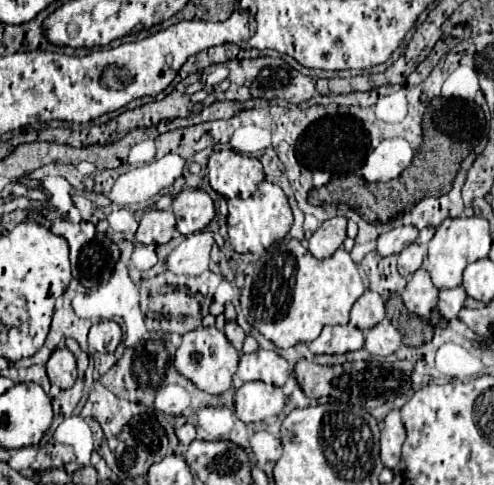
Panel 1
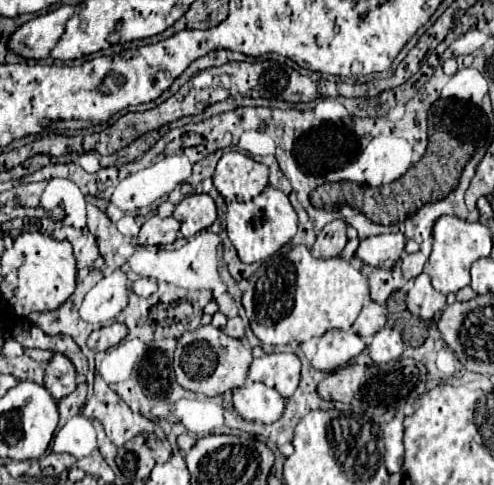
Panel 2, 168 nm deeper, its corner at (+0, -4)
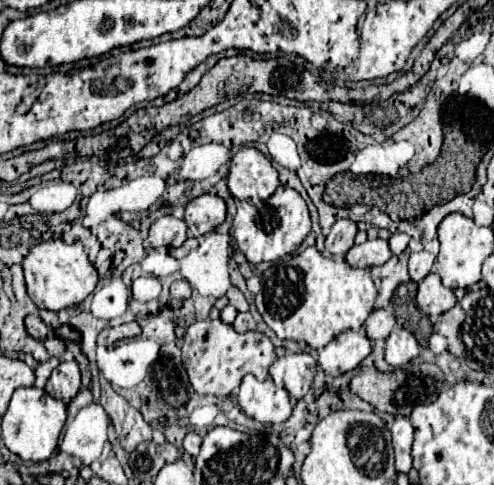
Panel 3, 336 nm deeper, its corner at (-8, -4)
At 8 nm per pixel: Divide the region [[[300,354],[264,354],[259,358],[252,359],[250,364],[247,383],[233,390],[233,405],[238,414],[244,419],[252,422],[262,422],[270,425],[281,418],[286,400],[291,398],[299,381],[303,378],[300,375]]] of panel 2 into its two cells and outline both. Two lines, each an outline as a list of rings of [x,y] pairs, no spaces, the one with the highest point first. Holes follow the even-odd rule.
[[[264,354],[259,358],[252,359],[247,381],[261,382],[269,388],[277,390],[285,400],[291,398],[299,381],[303,378],[300,375],[300,354]]]
[[[249,381],[233,390],[233,405],[238,414],[252,422],[270,425],[281,418],[286,400],[261,382]]]

